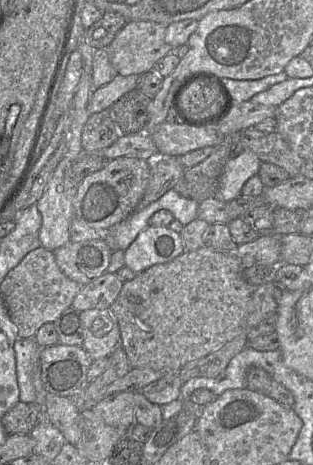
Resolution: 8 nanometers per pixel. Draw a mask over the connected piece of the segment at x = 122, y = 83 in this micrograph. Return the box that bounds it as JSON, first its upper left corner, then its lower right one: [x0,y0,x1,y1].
[88,74,140,115]

